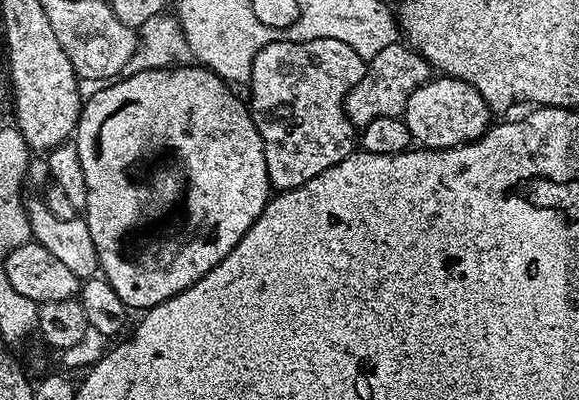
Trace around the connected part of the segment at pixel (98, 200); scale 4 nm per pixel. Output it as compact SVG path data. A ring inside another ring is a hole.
M179 65L163 70L138 72L135 76L122 77L99 87L102 88L91 99L89 96L85 100L76 128L78 152L80 161L84 164L84 181L88 181L88 205L84 218L96 245L101 274L110 282L112 289L120 293L120 301L124 301L130 309L149 309L200 281L200 277L204 277L216 264L224 261L224 257L228 257L228 253L241 241L248 228L262 216L262 210L272 198L270 178L264 161L264 145L254 119L250 116L249 106L243 100L241 103L229 91L231 88L228 83L206 66Z

